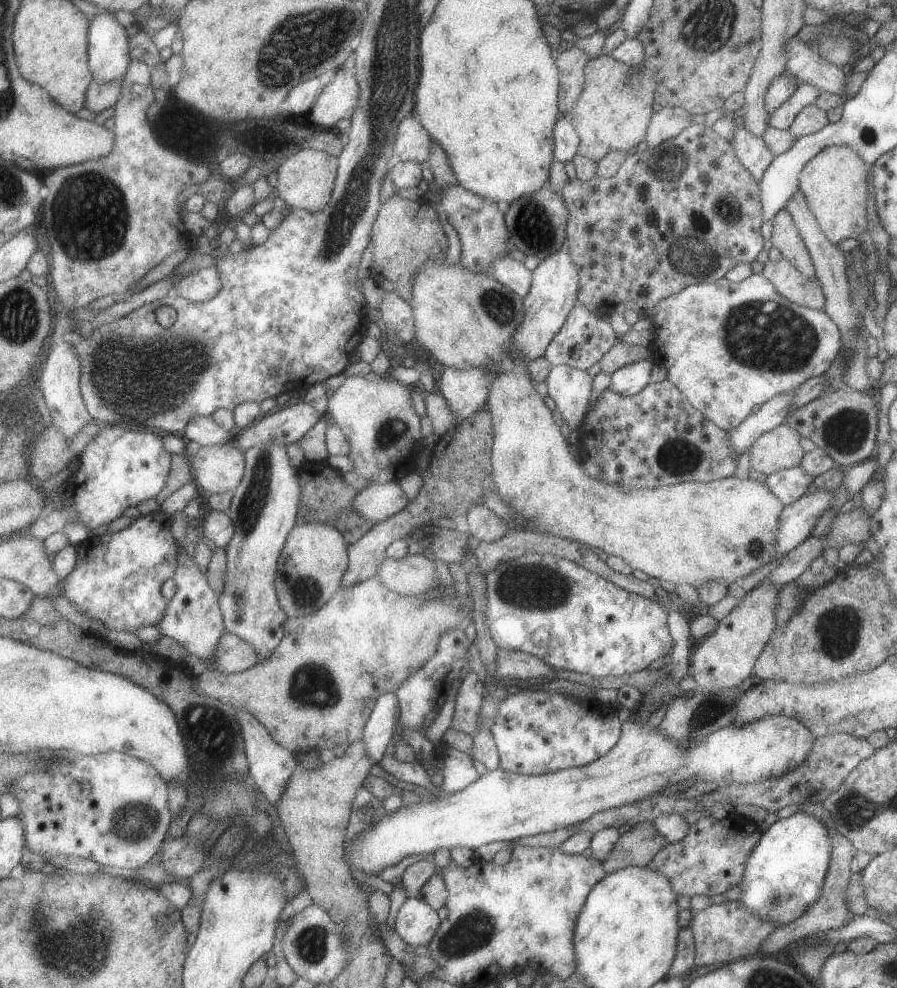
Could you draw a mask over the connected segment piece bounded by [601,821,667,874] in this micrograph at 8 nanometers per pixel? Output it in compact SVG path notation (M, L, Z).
M652 821L635 823L619 835L614 847L601 861L606 874L628 866L647 867L652 858L667 844L666 838L654 827Z

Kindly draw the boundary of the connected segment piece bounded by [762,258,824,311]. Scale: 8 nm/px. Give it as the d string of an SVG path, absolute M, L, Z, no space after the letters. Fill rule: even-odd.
M783 258L777 261L767 261L762 273L774 289L792 303L810 309L824 310L824 294L816 277L805 278Z

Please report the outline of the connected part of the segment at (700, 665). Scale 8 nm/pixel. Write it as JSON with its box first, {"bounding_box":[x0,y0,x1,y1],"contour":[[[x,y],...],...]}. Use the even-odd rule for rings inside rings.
{"bounding_box":[688,578,783,695],"contour":[[[764,578],[718,622],[713,634],[694,644],[688,656],[689,674],[701,691],[715,695],[719,689],[737,687],[744,678],[753,674],[755,661],[777,628],[775,604],[777,596],[783,594],[780,590],[781,587]]]}

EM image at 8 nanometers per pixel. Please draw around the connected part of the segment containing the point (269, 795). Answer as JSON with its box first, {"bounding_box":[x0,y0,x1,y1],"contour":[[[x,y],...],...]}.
{"bounding_box":[235,709,299,806],"contour":[[[241,709],[235,710],[235,718],[239,723],[242,739],[244,740],[249,779],[253,781],[256,788],[264,794],[266,800],[272,806],[276,805],[280,801],[289,777],[299,768],[296,758],[292,752],[278,745],[269,736],[265,727],[251,713]]]}

